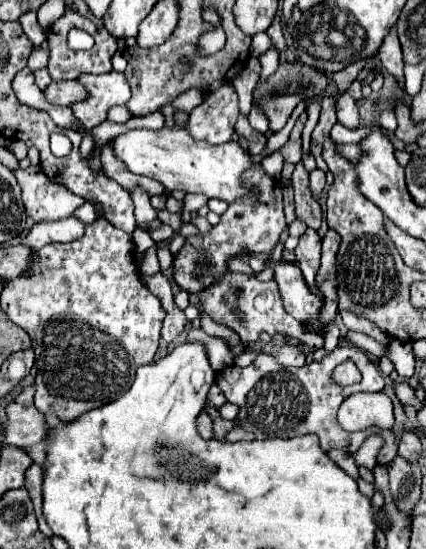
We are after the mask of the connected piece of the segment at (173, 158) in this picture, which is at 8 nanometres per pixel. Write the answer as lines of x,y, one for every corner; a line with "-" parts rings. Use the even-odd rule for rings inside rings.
162,128
162,130
128,130
114,138
114,154
132,170
134,174
142,174
154,178
164,184
168,190
184,190
194,194
204,194
208,198
218,198
228,204
244,198
256,196
256,188
246,188
242,174
254,166
250,152
240,146
240,142
228,140
224,144
206,144
196,142
184,128

